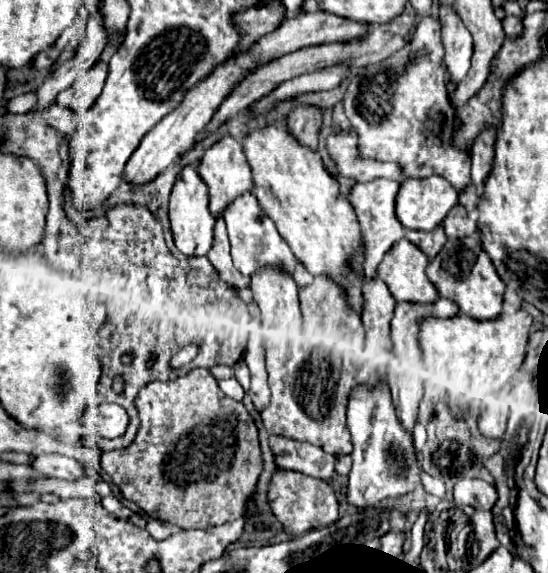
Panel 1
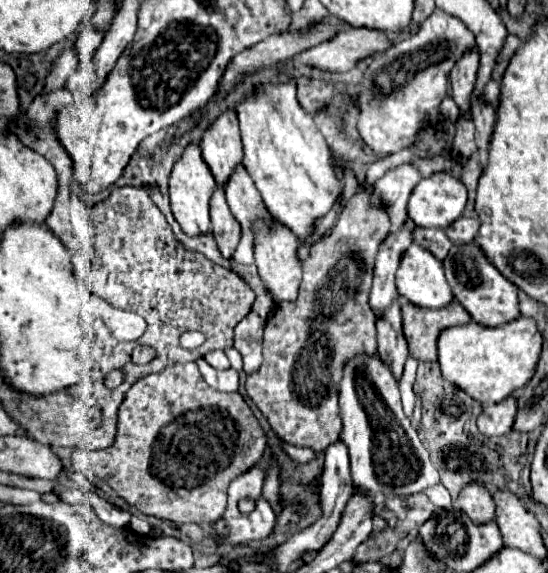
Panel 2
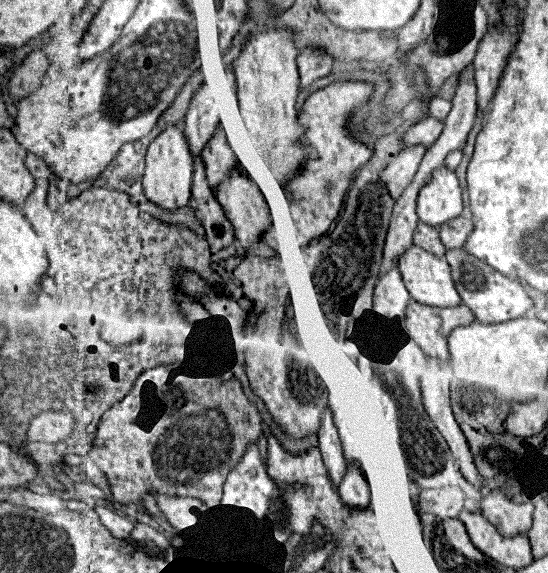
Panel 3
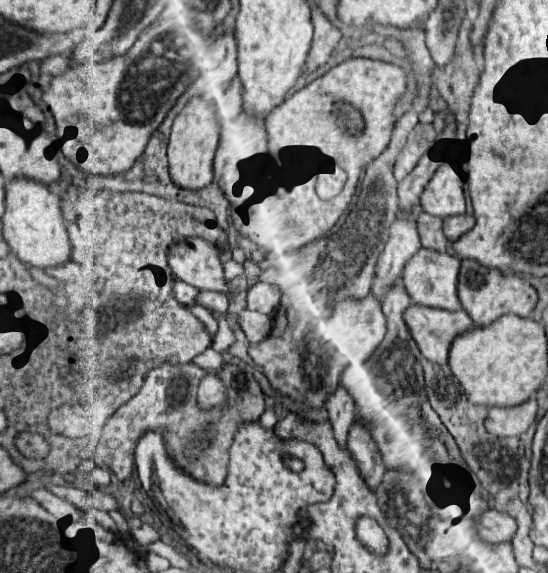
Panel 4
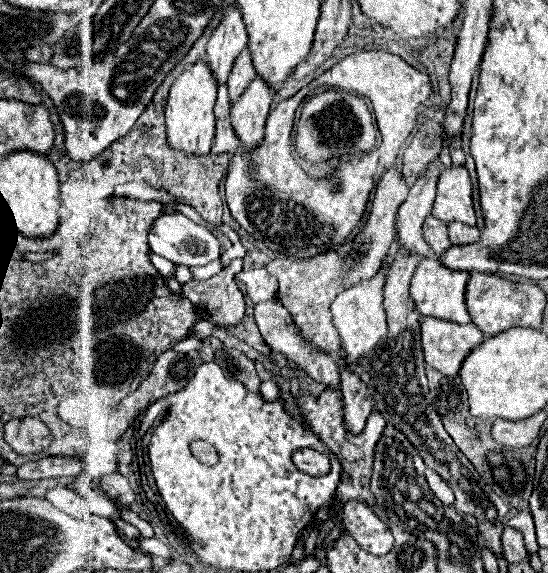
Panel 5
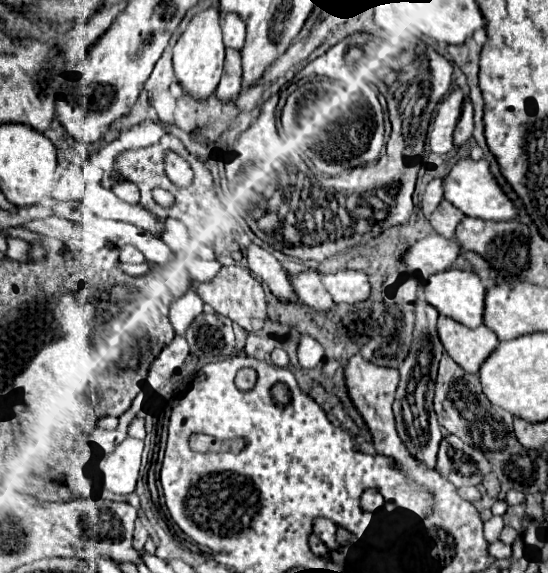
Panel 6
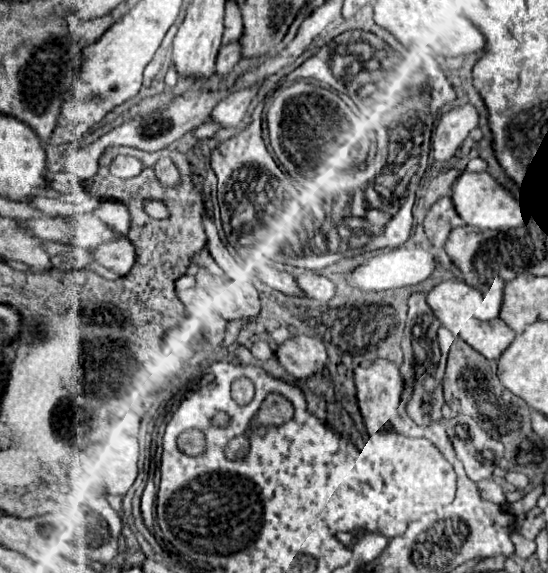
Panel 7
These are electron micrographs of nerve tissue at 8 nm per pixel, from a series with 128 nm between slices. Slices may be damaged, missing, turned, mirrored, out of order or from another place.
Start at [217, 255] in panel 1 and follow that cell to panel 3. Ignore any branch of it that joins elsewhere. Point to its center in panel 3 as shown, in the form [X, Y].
[220, 234]

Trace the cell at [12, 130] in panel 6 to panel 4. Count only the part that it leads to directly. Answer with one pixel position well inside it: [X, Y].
[34, 229]

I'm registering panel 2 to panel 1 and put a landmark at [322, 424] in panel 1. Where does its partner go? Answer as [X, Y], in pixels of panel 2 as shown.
[317, 423]

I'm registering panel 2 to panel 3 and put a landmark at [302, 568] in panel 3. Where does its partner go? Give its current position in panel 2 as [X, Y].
[309, 561]

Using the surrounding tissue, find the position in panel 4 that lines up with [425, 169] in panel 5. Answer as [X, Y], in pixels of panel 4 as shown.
[421, 162]

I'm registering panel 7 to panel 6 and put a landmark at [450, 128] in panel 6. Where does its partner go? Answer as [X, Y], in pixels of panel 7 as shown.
[442, 138]

